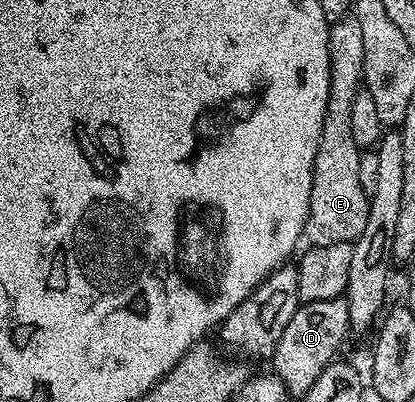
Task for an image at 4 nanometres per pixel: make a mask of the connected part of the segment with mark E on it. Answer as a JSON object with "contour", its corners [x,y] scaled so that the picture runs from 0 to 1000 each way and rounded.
{"contour":[[[834,40],[805,52],[793,70],[793,157],[798,189],[793,192],[793,246],[788,279],[778,308],[778,338],[759,388],[754,410],[754,465],[749,468],[749,507],[745,510],[745,542],[735,552],[733,590],[747,592],[754,612],[795,612],[829,602],[858,604],[870,580],[884,567],[892,485],[880,480],[875,458],[867,455],[867,393],[872,366],[855,358],[855,338],[846,333],[846,269],[863,251],[860,221],[875,206],[880,179],[880,132],[875,129],[875,70],[858,42]]]}

